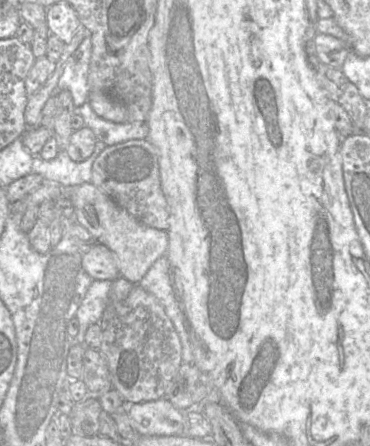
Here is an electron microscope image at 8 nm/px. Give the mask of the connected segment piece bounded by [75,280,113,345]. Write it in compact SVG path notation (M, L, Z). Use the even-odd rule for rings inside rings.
M93 280L82 300L75 318L79 323L75 344L85 345L85 334L89 326L99 323L110 302L111 280Z

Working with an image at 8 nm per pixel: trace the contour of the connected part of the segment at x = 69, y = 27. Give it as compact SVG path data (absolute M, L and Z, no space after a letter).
M66 1L57 2L46 9L46 22L50 34L56 35L65 44L70 42L81 22L74 8Z

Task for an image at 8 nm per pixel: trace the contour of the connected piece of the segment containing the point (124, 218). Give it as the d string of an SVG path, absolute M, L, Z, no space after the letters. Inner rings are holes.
M44 181L24 200L12 204L12 211L24 213L27 207L40 206L45 201L56 201L59 198L67 198L71 201L75 211L74 221L87 229L97 243L105 245L114 253L119 276L124 277L134 285L138 285L159 257L166 255L168 234L165 230L142 224L92 183L63 186L55 181Z

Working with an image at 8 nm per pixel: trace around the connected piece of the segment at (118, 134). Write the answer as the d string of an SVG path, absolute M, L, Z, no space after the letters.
M88 101L76 108L76 113L82 116L84 126L90 128L97 140L106 146L129 140L146 139L149 135L147 121L114 123L104 120L95 114Z

